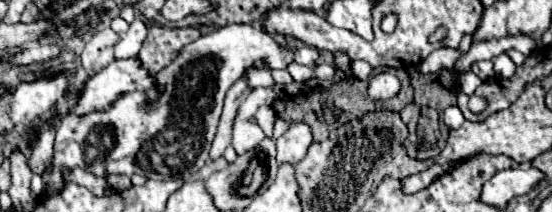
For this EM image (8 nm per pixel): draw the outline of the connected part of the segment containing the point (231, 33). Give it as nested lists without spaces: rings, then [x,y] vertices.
[[[231,24],[231,26],[215,28],[207,34],[201,34],[195,42],[183,46],[175,56],[175,60],[169,62],[163,70],[159,70],[153,76],[155,78],[153,88],[123,94],[105,112],[95,110],[81,118],[77,118],[77,114],[67,114],[57,128],[53,172],[43,174],[45,192],[57,194],[65,184],[65,180],[61,178],[61,172],[73,166],[81,166],[97,176],[105,176],[113,172],[113,174],[127,174],[127,176],[141,174],[153,180],[173,180],[173,178],[191,180],[193,174],[197,174],[209,160],[209,148],[217,132],[217,124],[223,110],[223,98],[227,90],[243,76],[243,72],[255,60],[261,60],[261,58],[269,62],[269,68],[287,68],[287,64],[293,62],[293,52],[287,48],[281,48],[279,44],[275,44],[275,40],[271,40],[267,32],[251,24]]]

